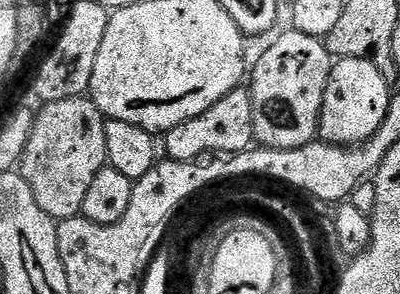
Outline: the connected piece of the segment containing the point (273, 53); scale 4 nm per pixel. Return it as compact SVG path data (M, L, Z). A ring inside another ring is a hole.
M289 30L279 40L274 40L262 52L258 61L253 61L248 76L250 101L254 103L254 138L261 147L276 150L296 150L300 146L315 143L320 136L322 107L330 82L330 72L336 60L330 57L323 41L317 36L309 36L297 30Z

